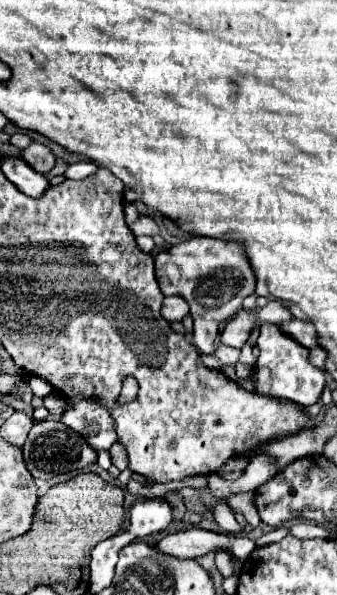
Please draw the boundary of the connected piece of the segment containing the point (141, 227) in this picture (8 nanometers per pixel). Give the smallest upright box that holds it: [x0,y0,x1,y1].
[132,220,158,236]

